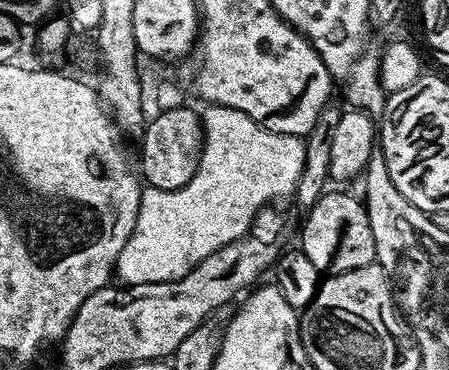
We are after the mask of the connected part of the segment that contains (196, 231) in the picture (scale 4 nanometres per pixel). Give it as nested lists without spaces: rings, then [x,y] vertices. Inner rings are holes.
[[[208,104],[204,109],[207,110],[201,113],[203,150],[193,179],[180,189],[143,189],[137,221],[115,263],[114,276],[124,285],[176,281],[184,277],[201,259],[246,235],[260,209],[275,203],[286,193],[287,196],[294,194],[301,179],[307,146],[304,138],[269,131],[233,107]]]

